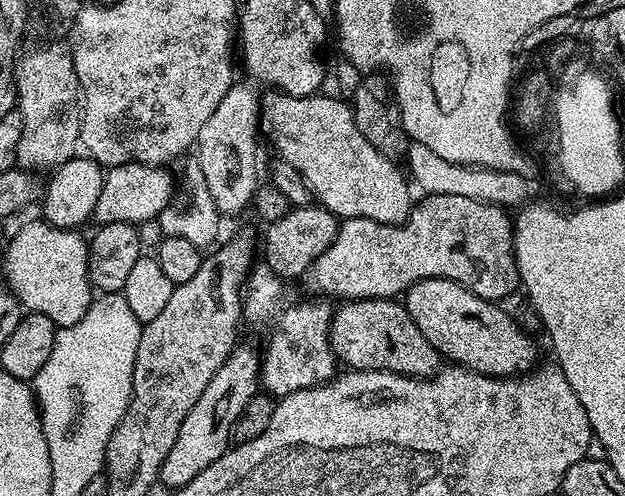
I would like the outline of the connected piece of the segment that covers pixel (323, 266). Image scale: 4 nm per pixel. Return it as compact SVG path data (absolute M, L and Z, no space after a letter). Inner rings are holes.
M427 194L421 199L423 202L413 207L410 215L399 226L389 226L388 224L380 224L376 220L368 220L367 218L347 218L339 225L338 234L332 240L332 244L319 256L313 264L308 267L304 275L304 283L311 290L311 295L325 296L327 299L342 298L338 300L357 300L360 298L394 298L409 290L412 284L416 284L425 278L447 278L456 284L460 284L464 288L468 288L476 296L480 296L486 302L501 303L502 298L506 298L515 289L519 289L518 265L514 259L514 224L509 214L503 207L495 206L492 202L481 202L480 200L472 200L468 196L440 196L439 194Z

